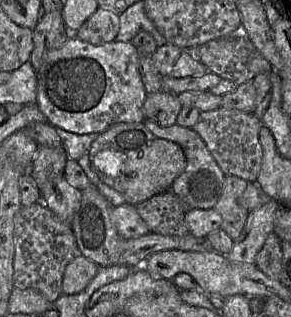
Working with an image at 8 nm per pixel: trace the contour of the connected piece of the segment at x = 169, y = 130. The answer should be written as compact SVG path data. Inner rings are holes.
M145 119L143 124L155 136L178 144L185 154L186 166L172 182L169 190L186 203L190 209L213 208L221 194L225 174L213 158L201 136L193 128L183 127L176 123L172 126L163 127L152 120Z

